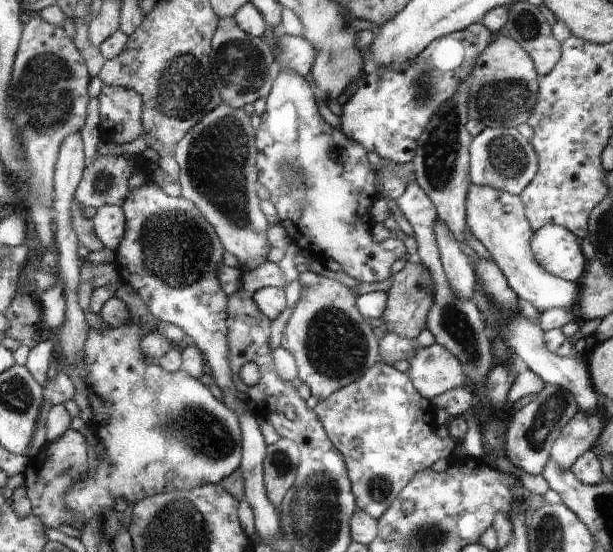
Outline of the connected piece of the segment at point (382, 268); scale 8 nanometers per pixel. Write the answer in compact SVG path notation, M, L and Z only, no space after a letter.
M279 66L274 82L266 99L265 112L261 116L260 128L255 131L257 169L260 186L266 186L270 200L276 207L279 224L282 225L299 251L319 256L324 261L332 258L341 266L341 271L360 282L384 282L390 278L390 266L406 254L404 244L386 244L386 241L374 242L370 232L356 230L356 226L372 226L370 216L364 216L376 198L374 172L366 158L366 149L354 139L344 136L340 129L328 126L316 106L315 96L304 80L290 69Z

